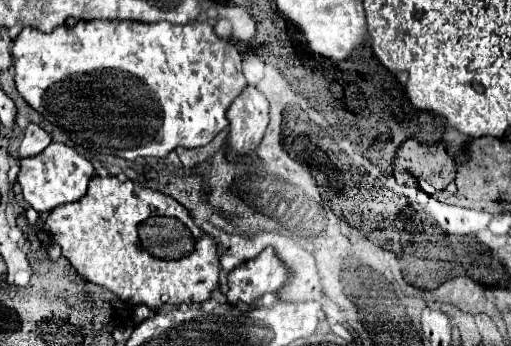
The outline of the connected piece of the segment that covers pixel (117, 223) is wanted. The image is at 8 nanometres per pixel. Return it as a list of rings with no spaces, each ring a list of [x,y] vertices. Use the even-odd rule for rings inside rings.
[[[96,176],[88,184],[88,192],[84,198],[80,198],[72,206],[58,206],[50,212],[50,216],[44,222],[44,230],[52,234],[52,242],[56,242],[62,248],[62,254],[72,262],[76,272],[94,284],[100,284],[102,288],[108,288],[114,292],[118,298],[130,302],[130,304],[144,304],[152,310],[160,308],[162,304],[190,304],[190,302],[204,302],[208,300],[210,292],[218,286],[218,272],[220,272],[220,262],[218,262],[218,252],[216,244],[210,236],[206,236],[198,226],[194,226],[190,214],[170,196],[164,196],[160,192],[154,192],[150,188],[142,188],[134,182],[120,184],[112,176]],[[162,212],[176,212],[176,218],[182,220],[186,226],[190,226],[192,236],[196,236],[196,252],[192,256],[186,256],[184,260],[160,260],[148,254],[140,242],[138,242],[138,222],[146,220],[148,216],[162,216]]]

